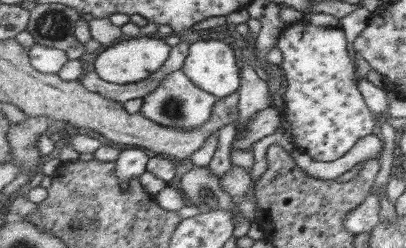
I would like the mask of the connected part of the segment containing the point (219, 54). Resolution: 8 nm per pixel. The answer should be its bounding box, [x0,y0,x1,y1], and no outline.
[183,39,242,99]

